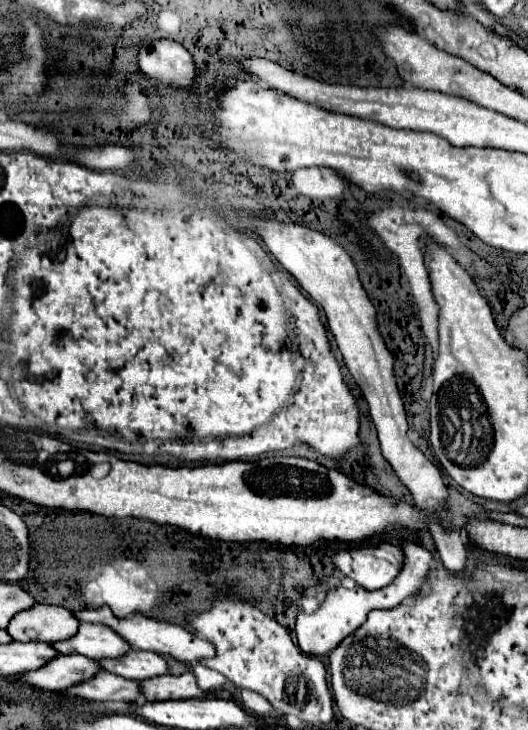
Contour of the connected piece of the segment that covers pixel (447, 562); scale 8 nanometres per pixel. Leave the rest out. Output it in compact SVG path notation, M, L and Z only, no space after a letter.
M431 523L429 531L437 545L443 567L453 575L461 575L467 567L467 547L461 539L461 531L455 529L445 531L445 527L439 523Z

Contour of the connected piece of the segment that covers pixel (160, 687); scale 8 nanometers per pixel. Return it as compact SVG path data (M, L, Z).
M187 671L183 675L159 675L141 683L141 691L147 701L169 701L169 699L195 699L207 697L209 693L203 691L197 681L195 673Z

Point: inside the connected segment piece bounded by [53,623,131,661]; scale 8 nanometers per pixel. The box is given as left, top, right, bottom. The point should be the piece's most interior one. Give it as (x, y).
(94, 641)

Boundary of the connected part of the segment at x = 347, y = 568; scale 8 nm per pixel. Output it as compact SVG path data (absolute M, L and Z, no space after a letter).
M381 541L375 545L361 545L343 549L333 557L341 573L351 577L357 585L373 591L393 583L403 569L403 549Z

